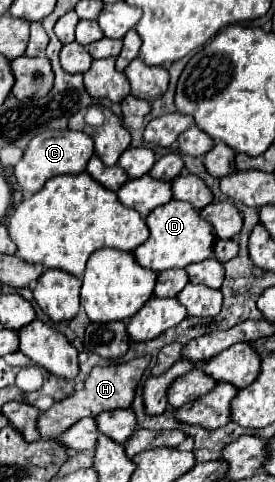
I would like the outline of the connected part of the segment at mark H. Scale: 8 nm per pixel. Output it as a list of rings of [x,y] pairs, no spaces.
[[[141,356],[135,358],[127,364],[111,364],[111,366],[95,366],[91,370],[91,374],[85,378],[83,388],[75,390],[71,396],[55,402],[49,410],[41,412],[37,418],[37,430],[43,438],[57,438],[59,434],[63,434],[65,430],[69,430],[75,422],[79,422],[81,418],[87,416],[97,416],[101,412],[107,410],[117,410],[117,408],[129,408],[135,396],[135,386],[141,380],[147,364],[151,362],[149,356]]]

